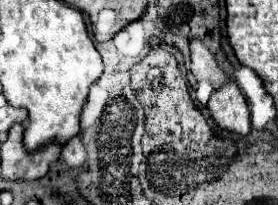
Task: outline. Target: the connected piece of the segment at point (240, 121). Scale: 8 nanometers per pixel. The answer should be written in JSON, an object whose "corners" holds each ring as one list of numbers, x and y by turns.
{"corners":[[228,83,212,93,208,101,208,113,212,115,214,123,224,131,232,131,244,137,252,129,248,103,236,83]]}

